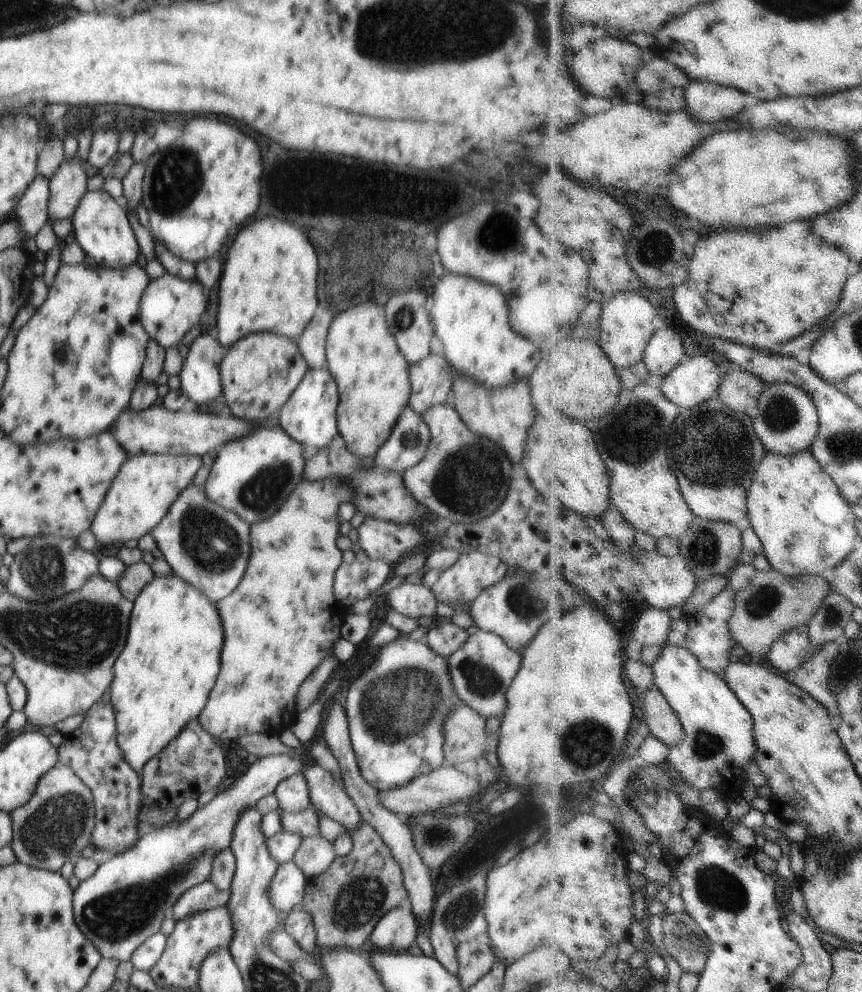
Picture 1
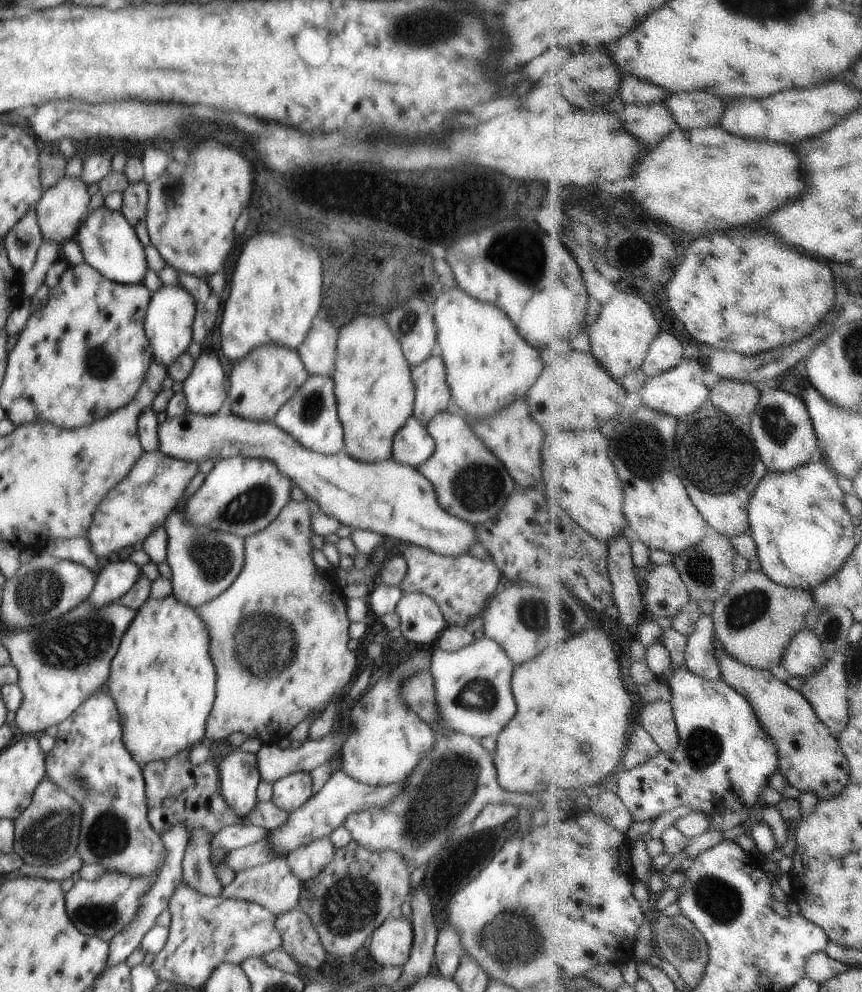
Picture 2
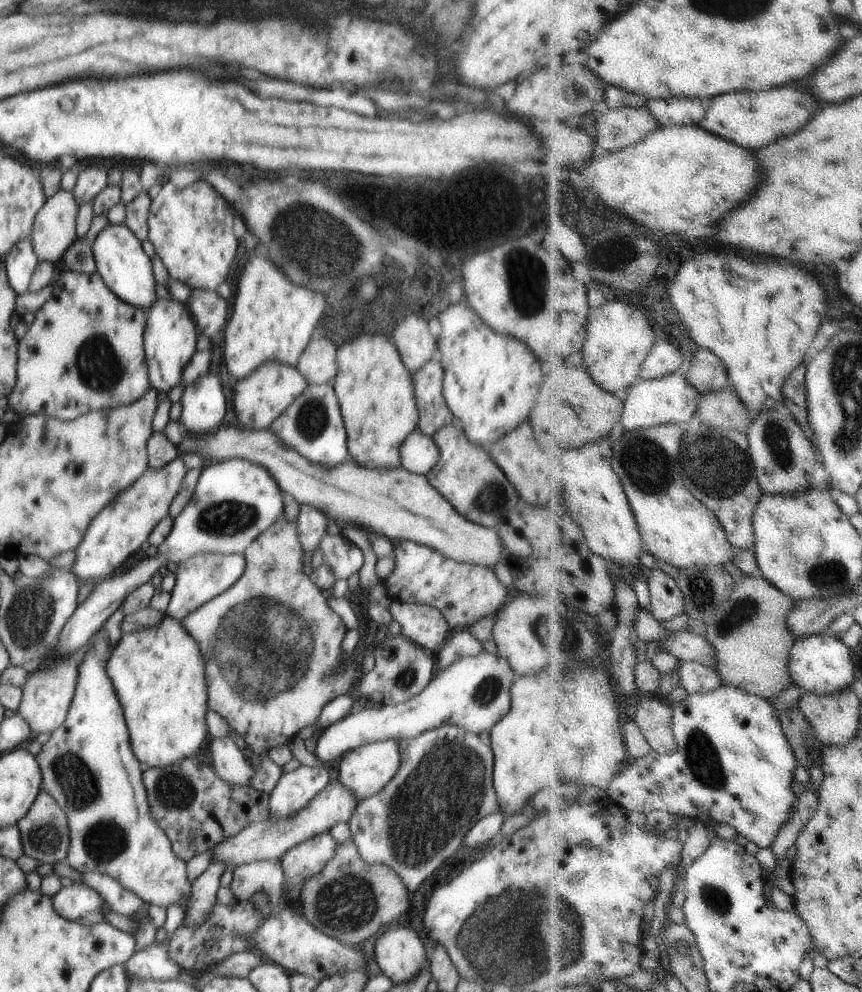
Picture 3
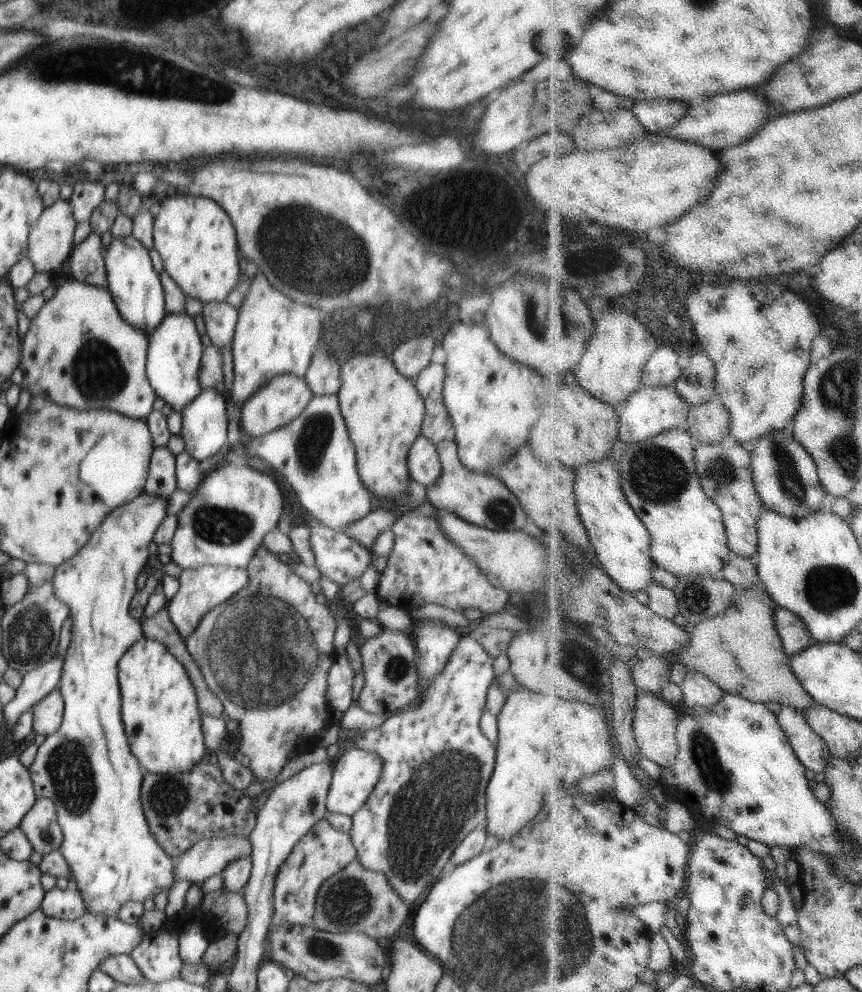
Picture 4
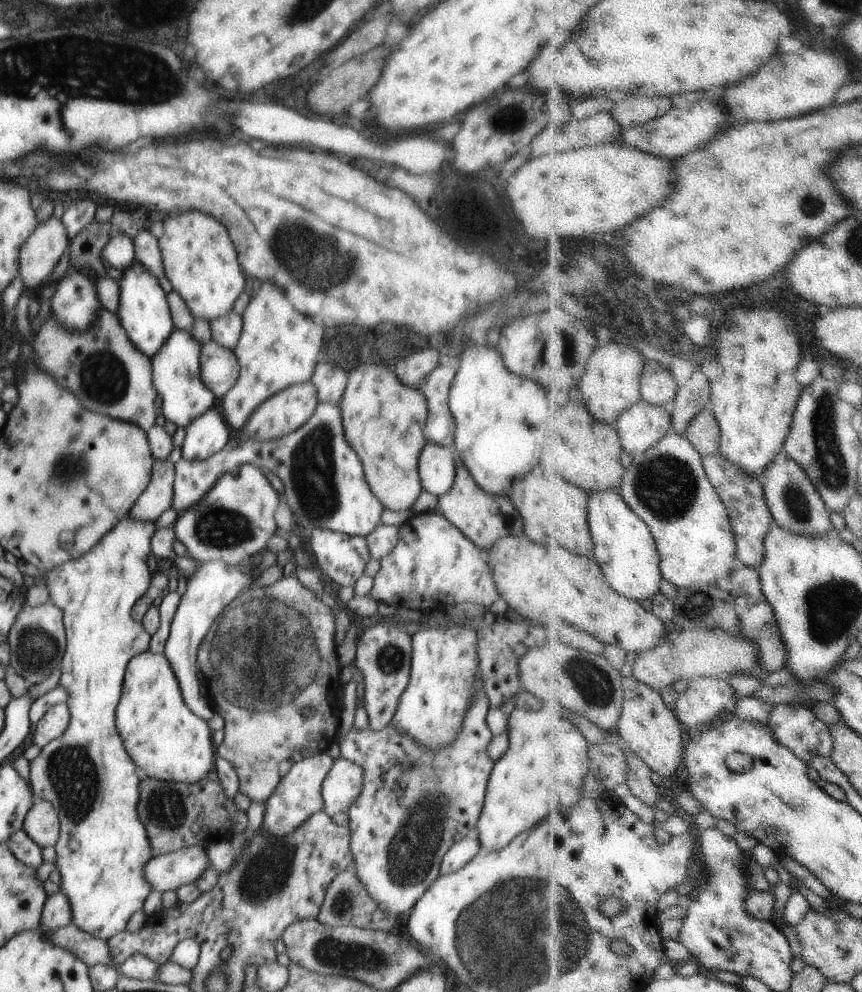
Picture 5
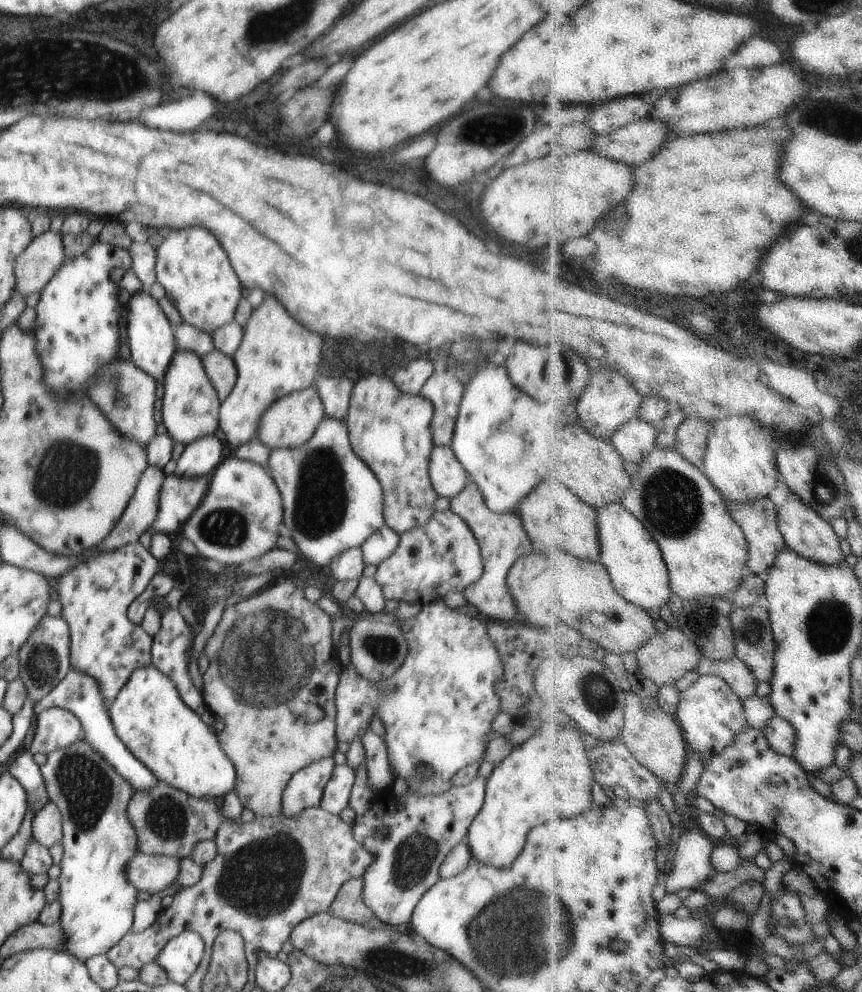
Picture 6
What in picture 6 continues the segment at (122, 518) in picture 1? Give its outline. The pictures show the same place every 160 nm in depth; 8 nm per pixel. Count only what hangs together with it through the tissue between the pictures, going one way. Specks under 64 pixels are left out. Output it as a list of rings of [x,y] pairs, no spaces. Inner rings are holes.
[[[128,544],[128,546],[118,547],[112,552],[102,552],[76,564],[72,572],[64,574],[60,579],[58,598],[62,606],[61,618],[68,624],[70,630],[70,664],[73,670],[83,671],[96,678],[106,710],[110,709],[110,704],[118,696],[120,690],[130,680],[134,670],[140,670],[144,666],[152,665],[152,654],[150,650],[153,644],[153,637],[145,633],[140,625],[130,622],[127,616],[130,604],[146,590],[150,580],[156,576],[158,570],[158,560],[146,550],[142,544]],[[80,739],[74,745],[56,750],[46,756],[46,762],[40,766],[44,786],[50,801],[60,810],[64,856],[60,862],[60,896],[61,906],[60,930],[64,932],[64,942],[58,950],[72,954],[83,963],[92,956],[106,955],[120,940],[131,931],[134,906],[139,892],[128,882],[124,870],[132,856],[136,854],[136,830],[132,828],[126,808],[132,799],[133,790],[116,770],[106,762],[98,752]]]

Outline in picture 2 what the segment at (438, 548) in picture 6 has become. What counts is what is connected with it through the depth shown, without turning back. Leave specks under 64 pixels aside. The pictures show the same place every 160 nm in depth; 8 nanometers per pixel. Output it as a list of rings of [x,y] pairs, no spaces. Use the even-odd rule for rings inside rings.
[[[408,546],[404,550],[407,571],[399,584],[403,594],[426,593],[440,607],[448,625],[464,627],[467,620],[483,612],[488,600],[503,582],[497,563],[485,561],[462,553],[458,556],[444,556],[419,547]]]

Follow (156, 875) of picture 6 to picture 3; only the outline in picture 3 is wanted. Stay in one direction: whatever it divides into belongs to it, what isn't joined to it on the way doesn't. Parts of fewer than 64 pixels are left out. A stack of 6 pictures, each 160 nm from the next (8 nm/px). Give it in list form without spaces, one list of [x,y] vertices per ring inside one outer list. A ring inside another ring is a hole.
[[[336,776],[304,810],[300,810],[300,814],[294,814],[292,818],[284,818],[280,822],[272,822],[269,819],[264,822],[250,824],[244,830],[240,830],[236,836],[228,836],[228,838],[218,842],[214,846],[214,854],[212,854],[210,862],[224,862],[226,868],[236,868],[257,861],[283,862],[288,850],[296,844],[302,844],[302,842],[310,840],[316,834],[329,832],[338,822],[349,822],[358,804],[359,802],[352,796],[352,792],[346,790],[338,782]]]

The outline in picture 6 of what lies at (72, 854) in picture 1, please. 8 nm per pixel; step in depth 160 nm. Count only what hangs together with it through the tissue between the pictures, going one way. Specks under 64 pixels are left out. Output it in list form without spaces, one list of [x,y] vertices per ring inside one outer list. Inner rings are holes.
[[[50,801],[32,822],[33,840],[50,849],[54,844],[61,844],[63,828],[60,810]]]

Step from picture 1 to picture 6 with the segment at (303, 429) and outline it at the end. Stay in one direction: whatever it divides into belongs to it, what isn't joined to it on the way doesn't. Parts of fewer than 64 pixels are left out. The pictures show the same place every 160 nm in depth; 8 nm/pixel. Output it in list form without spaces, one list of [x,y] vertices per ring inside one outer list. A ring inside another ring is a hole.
[[[325,414],[313,436],[298,448],[271,449],[269,468],[272,472],[270,476],[283,498],[283,523],[290,530],[291,538],[302,556],[319,567],[328,566],[334,556],[350,548],[361,548],[372,534],[385,525],[383,488],[380,488],[370,468],[353,451],[344,420]],[[166,475],[159,496],[158,517],[152,522],[150,532],[166,535],[179,532],[202,503],[209,481],[208,477]]]

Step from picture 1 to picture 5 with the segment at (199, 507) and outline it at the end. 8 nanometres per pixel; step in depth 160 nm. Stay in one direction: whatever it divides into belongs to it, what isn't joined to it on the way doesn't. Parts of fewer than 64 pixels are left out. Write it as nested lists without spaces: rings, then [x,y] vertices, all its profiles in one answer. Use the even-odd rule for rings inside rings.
[[[210,561],[202,563],[198,570],[187,578],[186,592],[181,596],[174,618],[170,625],[168,640],[163,655],[166,656],[176,678],[179,680],[181,693],[186,706],[198,718],[210,720],[214,714],[208,695],[201,692],[201,683],[198,681],[197,652],[200,643],[215,618],[220,616],[240,593],[253,586],[257,577],[252,575],[246,567],[234,566],[224,561]]]

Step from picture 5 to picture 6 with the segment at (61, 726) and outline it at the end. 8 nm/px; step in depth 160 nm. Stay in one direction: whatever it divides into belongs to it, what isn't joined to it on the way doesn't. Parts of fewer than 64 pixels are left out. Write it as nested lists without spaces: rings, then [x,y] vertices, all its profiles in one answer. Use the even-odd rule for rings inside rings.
[[[53,707],[40,712],[36,720],[36,732],[29,752],[32,755],[48,755],[68,748],[83,738],[80,720],[68,710]]]

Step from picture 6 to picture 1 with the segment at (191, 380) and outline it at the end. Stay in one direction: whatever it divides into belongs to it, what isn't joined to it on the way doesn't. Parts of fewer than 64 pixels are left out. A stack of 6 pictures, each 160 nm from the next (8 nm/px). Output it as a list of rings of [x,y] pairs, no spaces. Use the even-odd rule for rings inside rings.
[[[166,273],[160,276],[160,278],[150,280],[143,290],[141,299],[139,300],[139,319],[149,334],[149,338],[159,342],[165,349],[169,349],[170,347],[178,346],[183,336],[192,327],[203,324],[208,300],[207,294],[198,280],[188,280]]]

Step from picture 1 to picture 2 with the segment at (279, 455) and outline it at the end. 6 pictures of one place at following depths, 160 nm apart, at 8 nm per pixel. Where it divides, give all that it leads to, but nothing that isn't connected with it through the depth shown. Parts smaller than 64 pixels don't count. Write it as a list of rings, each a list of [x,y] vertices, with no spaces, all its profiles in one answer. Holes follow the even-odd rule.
[[[235,456],[215,461],[202,486],[187,500],[187,521],[211,526],[213,531],[234,533],[246,538],[264,530],[288,504],[290,480],[274,462],[264,458]]]

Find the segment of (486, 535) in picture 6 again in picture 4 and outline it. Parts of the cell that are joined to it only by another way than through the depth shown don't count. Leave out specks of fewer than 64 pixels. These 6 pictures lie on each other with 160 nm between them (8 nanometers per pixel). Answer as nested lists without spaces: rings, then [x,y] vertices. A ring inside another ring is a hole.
[[[453,438],[440,441],[437,446],[443,472],[439,480],[426,488],[427,500],[436,509],[446,509],[462,518],[470,525],[489,529],[529,530],[531,527],[527,513],[524,512],[514,493],[501,481],[497,474],[468,470],[460,462],[457,444]]]

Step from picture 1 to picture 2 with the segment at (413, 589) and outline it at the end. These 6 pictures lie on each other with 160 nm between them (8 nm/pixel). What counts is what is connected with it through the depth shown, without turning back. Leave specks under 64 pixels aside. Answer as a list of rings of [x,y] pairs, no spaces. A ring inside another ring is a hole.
[[[426,593],[403,594],[395,611],[401,622],[396,633],[423,649],[435,646],[439,634],[448,625],[436,601]]]

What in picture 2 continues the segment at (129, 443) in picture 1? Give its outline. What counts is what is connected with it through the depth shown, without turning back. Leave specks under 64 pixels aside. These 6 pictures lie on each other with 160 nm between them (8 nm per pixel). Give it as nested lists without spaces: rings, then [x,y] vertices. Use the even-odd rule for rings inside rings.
[[[187,411],[173,418],[167,417],[164,422],[157,426],[158,448],[163,455],[182,459],[185,461],[204,462],[208,459],[218,460],[221,458],[243,456],[250,458],[268,459],[274,462],[280,472],[295,481],[307,498],[317,502],[322,513],[332,515],[341,524],[350,526],[352,530],[371,530],[385,537],[396,538],[400,542],[410,542],[412,545],[428,549],[429,551],[444,556],[458,556],[469,552],[469,548],[477,542],[475,526],[452,516],[445,511],[436,498],[432,483],[410,465],[397,463],[388,458],[376,462],[362,462],[353,459],[346,452],[335,455],[325,455],[304,448],[297,440],[294,440],[287,432],[284,432],[276,423],[271,421],[251,421],[234,413],[211,415],[194,414]]]

